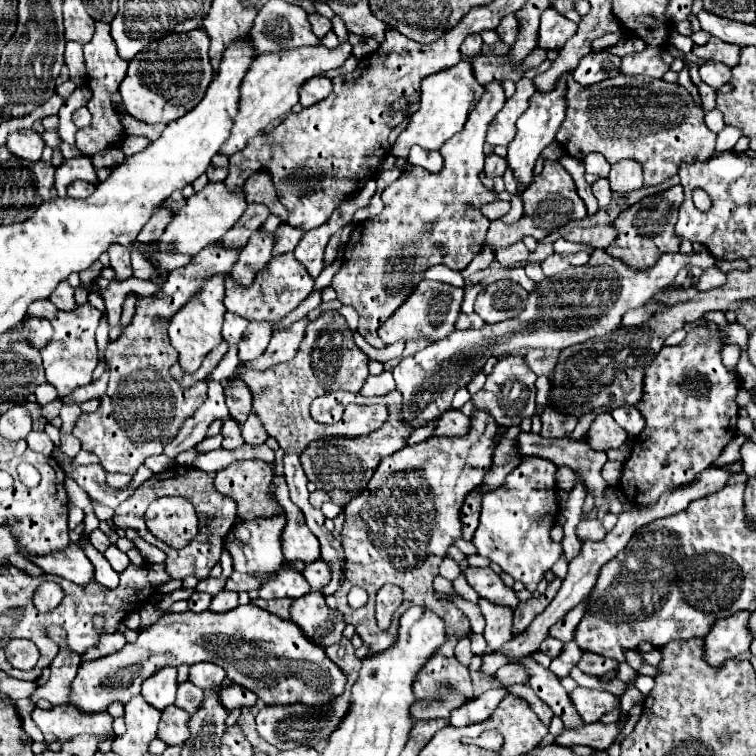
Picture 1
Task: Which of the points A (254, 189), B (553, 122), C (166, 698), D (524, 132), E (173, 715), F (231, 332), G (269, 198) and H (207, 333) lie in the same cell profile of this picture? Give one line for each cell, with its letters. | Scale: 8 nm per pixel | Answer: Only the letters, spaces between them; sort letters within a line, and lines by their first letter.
A G
B D
C
E
F
H

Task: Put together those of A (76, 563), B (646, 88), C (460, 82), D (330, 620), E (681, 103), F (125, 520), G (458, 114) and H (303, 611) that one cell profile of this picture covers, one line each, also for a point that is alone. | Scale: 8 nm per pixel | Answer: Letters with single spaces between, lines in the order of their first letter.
A
B E
C G
D H
F

